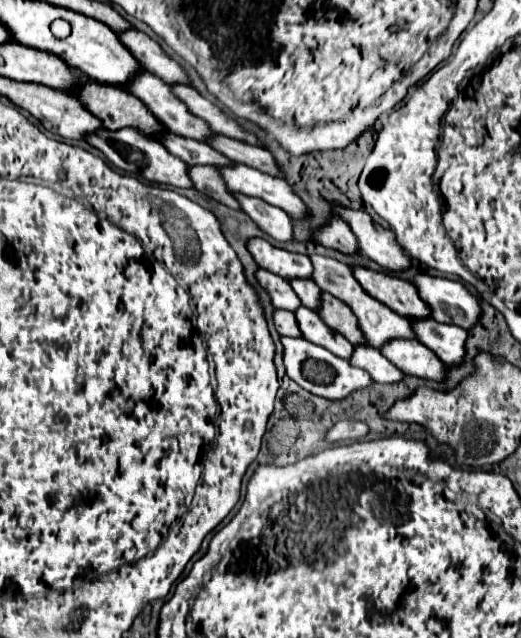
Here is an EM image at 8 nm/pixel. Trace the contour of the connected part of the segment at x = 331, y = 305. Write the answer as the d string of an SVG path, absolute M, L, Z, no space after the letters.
M323 292L323 294L321 294L321 306L319 306L319 312L317 312L317 314L319 314L335 332L343 334L353 346L365 344L363 334L359 332L355 314L351 312L351 308L349 308L347 304L343 304L341 300L337 300L335 296Z

